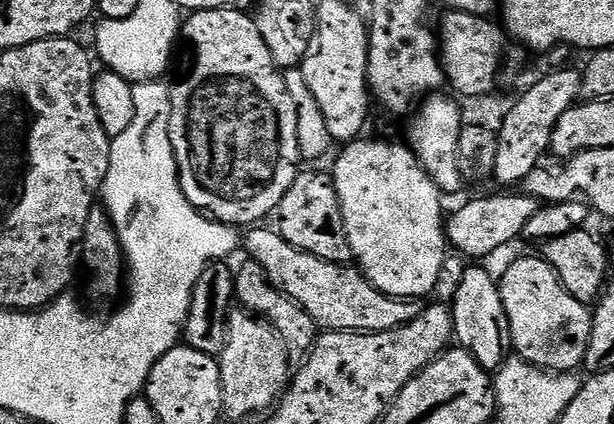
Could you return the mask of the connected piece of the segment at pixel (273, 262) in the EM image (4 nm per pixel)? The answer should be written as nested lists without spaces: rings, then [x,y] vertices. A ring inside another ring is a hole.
[[[258,225],[244,235],[244,251],[246,251],[251,260],[260,265],[260,269],[264,269],[264,273],[270,278],[270,284],[273,287],[280,288],[291,301],[303,307],[308,313],[308,317],[312,317],[312,321],[317,323],[319,328],[326,331],[360,331],[363,333],[373,333],[375,331],[391,331],[397,327],[405,327],[407,323],[411,323],[416,317],[420,317],[424,310],[422,299],[397,299],[395,295],[385,295],[380,289],[376,289],[361,270],[354,265],[343,265],[341,263],[333,263],[332,261],[324,261],[320,257],[312,257],[312,253],[304,253],[300,249],[296,249],[292,245],[288,245],[288,241],[284,241],[284,237],[280,237],[277,229],[270,231],[266,225]]]

